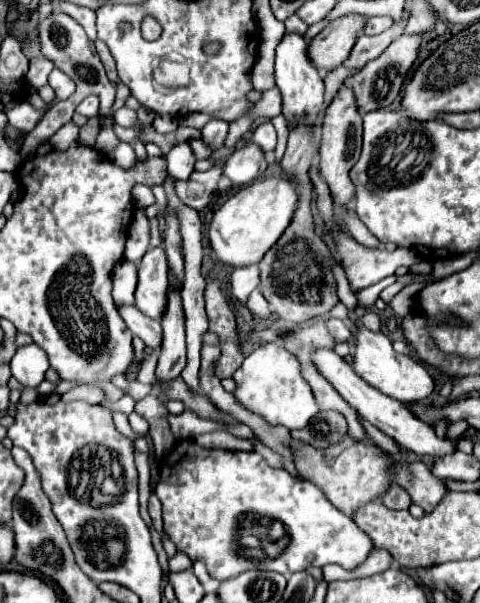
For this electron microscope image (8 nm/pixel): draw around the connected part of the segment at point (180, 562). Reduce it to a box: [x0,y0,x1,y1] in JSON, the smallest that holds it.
[170,552,192,572]

